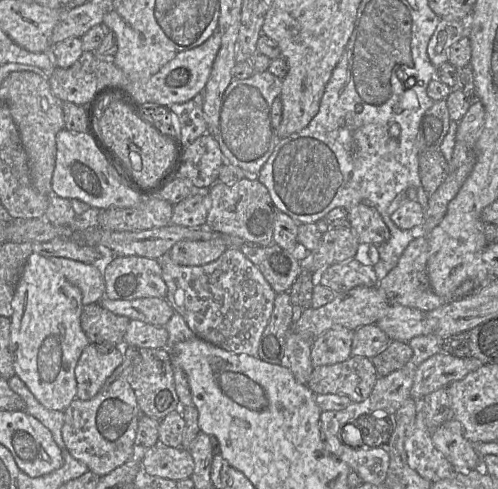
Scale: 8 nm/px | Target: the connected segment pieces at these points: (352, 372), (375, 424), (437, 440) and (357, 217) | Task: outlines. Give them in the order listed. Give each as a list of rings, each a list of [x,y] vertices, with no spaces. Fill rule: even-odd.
[[[350,356],[343,362],[315,367],[307,385],[315,395],[344,395],[361,402],[370,395],[378,377],[369,358]]]
[[[379,412],[365,413],[353,419],[353,427],[361,431],[360,448],[366,445],[370,448],[383,448],[388,452],[388,442],[395,427],[395,414]]]
[[[453,418],[432,431],[431,440],[455,469],[476,469],[482,458],[475,451],[474,444],[464,437],[460,422]]]
[[[359,203],[347,210],[350,227],[359,243],[375,245],[385,243],[390,238],[388,227],[379,212],[372,206]]]

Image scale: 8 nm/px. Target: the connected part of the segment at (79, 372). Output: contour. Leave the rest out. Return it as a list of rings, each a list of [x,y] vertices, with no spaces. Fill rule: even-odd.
[[[89,343],[82,351],[74,369],[76,379],[76,398],[80,400],[92,399],[101,389],[108,377],[122,363],[124,359],[123,347],[113,347],[107,353],[101,353],[96,344]]]

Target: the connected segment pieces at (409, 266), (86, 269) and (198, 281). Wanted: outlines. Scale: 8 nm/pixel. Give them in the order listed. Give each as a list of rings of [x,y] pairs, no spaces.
[[[418,231],[414,239],[402,253],[397,265],[379,281],[379,291],[383,292],[390,305],[403,305],[418,309],[422,312],[437,309],[446,302],[432,289],[427,274],[427,261],[429,257],[428,237]]]
[[[65,257],[49,258],[52,265],[82,293],[82,303],[98,303],[105,297],[104,264],[90,264]]]
[[[229,247],[227,250],[215,261],[202,266],[181,266],[174,263],[170,254],[167,253],[158,259],[158,262],[162,269],[162,277],[167,286],[166,300],[170,303],[175,312],[179,313],[187,323],[190,330],[196,335],[197,338],[211,343],[226,351],[230,351],[236,354],[248,354],[250,356],[258,356],[259,345],[262,334],[268,325],[270,316],[274,308],[274,300],[276,293],[271,288],[269,283],[265,280],[260,270],[241,252],[238,248]]]

